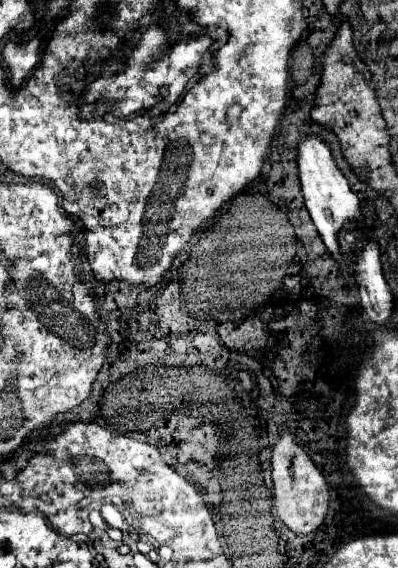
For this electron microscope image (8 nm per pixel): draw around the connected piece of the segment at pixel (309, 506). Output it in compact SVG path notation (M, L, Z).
M283 431L277 445L271 451L271 467L273 467L273 505L279 519L295 533L309 535L321 527L329 509L329 489L327 481L303 447L293 443L293 435Z

